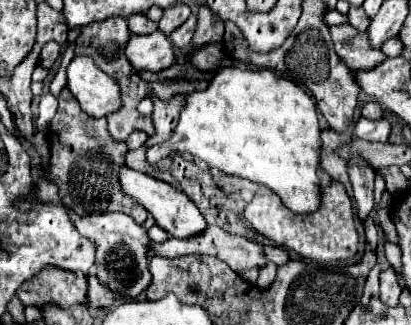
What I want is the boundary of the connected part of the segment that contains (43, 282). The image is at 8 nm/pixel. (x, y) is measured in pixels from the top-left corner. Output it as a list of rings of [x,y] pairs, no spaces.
[[[45,266],[31,280],[23,282],[17,290],[17,298],[25,306],[57,304],[69,308],[83,304],[87,292],[87,276],[83,272],[71,272],[57,266]]]

